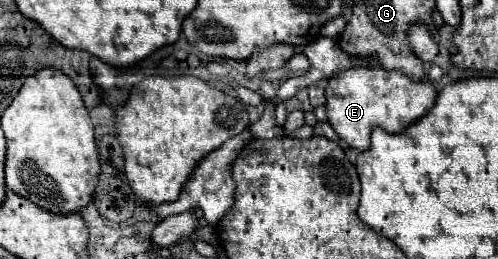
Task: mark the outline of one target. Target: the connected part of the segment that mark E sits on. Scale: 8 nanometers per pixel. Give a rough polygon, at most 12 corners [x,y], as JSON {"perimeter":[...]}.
{"perimeter":[[382,66],[342,70],[324,94],[328,122],[366,150],[436,100],[432,82]]}

